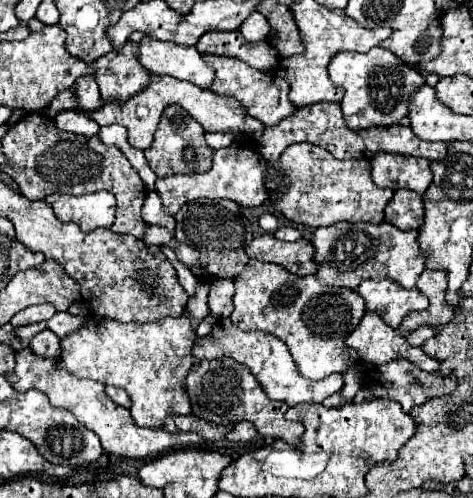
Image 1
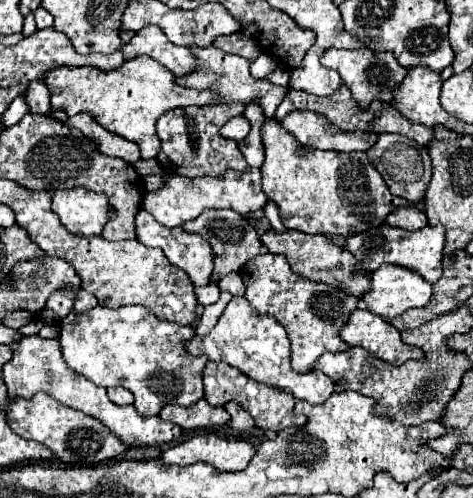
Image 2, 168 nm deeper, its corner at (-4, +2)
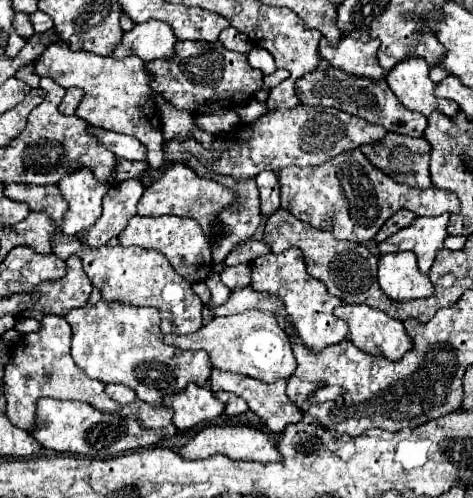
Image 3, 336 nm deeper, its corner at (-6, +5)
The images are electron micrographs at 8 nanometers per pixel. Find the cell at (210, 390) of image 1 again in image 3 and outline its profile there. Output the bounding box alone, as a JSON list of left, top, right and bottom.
[210,369,302,431]

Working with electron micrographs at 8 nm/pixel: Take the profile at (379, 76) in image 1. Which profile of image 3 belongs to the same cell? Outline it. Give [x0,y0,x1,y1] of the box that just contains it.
[320,37,388,81]

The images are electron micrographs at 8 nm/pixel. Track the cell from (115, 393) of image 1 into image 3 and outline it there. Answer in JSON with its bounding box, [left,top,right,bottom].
[106,385,136,405]

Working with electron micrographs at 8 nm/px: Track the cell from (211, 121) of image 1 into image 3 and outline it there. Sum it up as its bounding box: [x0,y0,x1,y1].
[34,45,164,188]

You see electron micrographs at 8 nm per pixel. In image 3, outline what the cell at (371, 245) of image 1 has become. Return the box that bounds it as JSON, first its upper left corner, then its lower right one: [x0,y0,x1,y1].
[378,213,448,275]

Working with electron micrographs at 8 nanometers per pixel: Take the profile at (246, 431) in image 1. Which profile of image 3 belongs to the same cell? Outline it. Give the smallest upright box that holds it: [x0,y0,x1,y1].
[216,393,248,417]

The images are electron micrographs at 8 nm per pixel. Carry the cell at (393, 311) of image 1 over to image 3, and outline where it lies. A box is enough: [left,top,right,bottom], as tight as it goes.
[378,253,434,301]

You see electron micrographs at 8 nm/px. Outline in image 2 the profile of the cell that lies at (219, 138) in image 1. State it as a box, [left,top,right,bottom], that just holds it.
[222,116,250,142]

